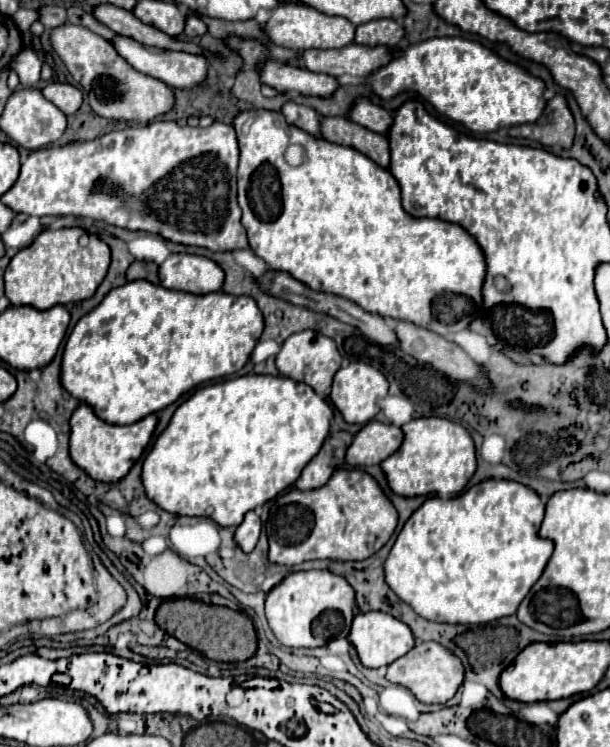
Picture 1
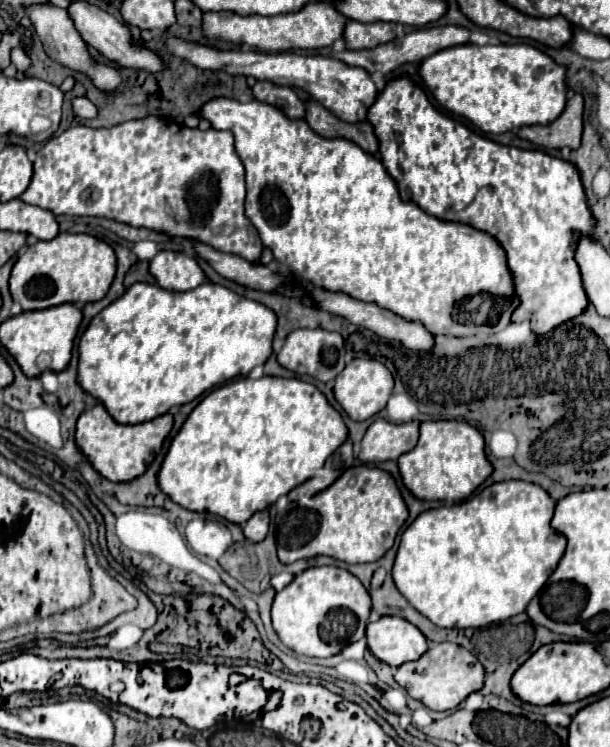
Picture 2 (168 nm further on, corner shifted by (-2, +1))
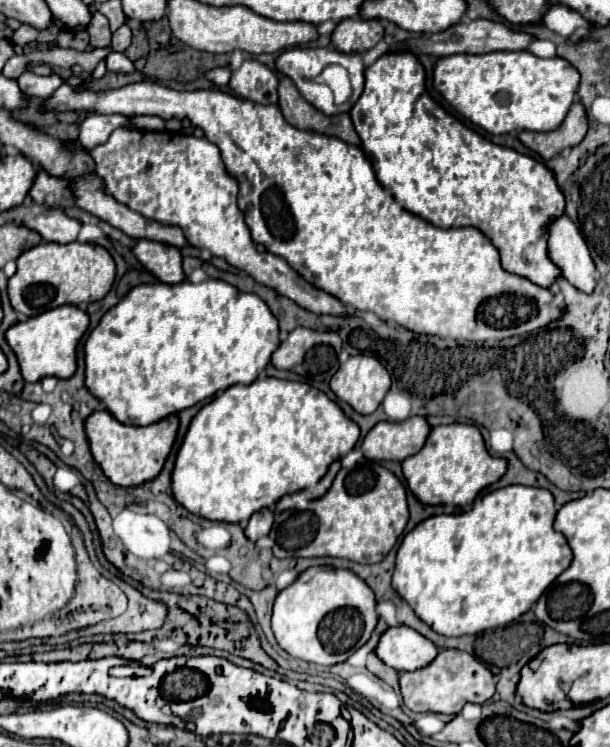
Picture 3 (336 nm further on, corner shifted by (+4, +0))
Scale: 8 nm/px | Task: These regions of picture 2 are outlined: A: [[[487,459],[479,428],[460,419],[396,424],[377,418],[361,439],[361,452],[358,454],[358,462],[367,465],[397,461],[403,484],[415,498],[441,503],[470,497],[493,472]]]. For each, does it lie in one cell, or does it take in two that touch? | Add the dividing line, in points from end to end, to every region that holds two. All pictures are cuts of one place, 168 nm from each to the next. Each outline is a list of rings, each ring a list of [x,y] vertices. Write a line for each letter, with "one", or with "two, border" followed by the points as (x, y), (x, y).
A: two, border (420, 422), (416, 444), (395, 460)

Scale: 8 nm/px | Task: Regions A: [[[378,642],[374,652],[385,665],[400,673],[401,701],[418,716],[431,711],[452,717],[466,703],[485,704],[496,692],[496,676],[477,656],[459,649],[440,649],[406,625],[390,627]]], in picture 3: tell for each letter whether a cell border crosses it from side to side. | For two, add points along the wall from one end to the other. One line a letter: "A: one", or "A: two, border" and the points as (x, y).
A: two, border (439, 648), (433, 660), (425, 666), (400, 673)

